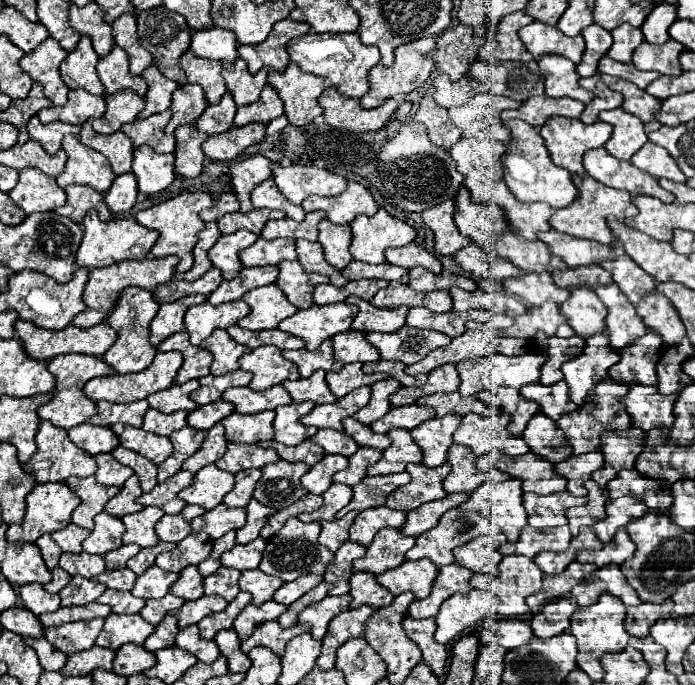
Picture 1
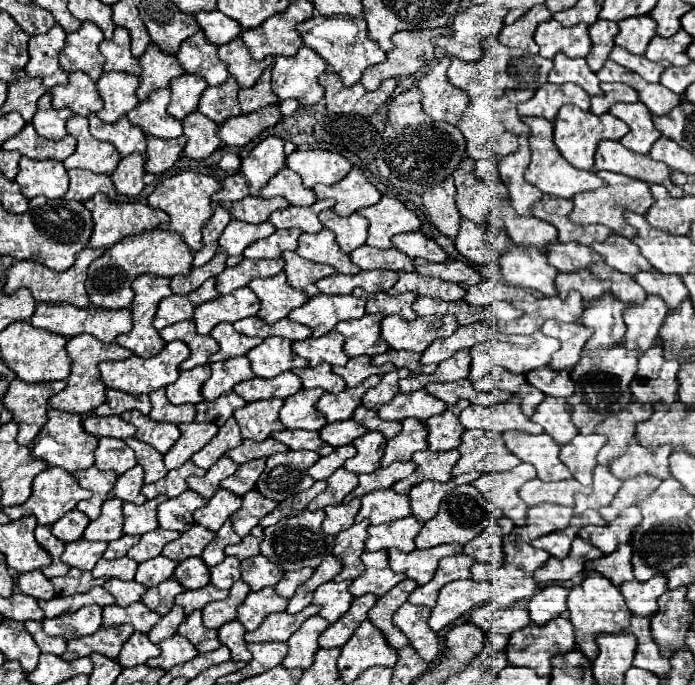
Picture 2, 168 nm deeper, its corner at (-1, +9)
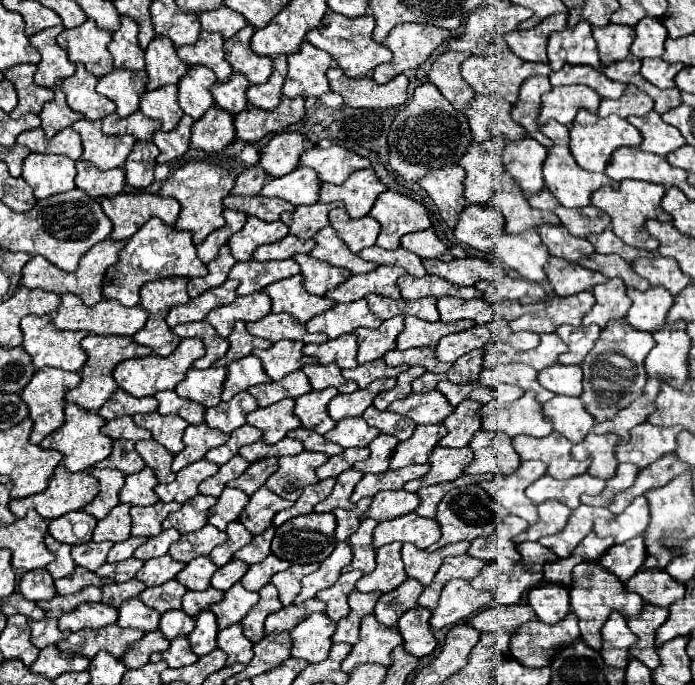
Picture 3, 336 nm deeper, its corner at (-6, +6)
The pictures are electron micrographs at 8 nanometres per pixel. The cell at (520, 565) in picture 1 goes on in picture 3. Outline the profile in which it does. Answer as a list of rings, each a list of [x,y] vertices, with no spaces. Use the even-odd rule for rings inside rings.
[[[522,542],[518,544],[518,552],[522,554],[517,562],[512,560],[498,560],[498,562],[490,562],[484,566],[482,574],[476,576],[470,584],[474,588],[480,588],[480,590],[486,590],[490,592],[498,602],[499,605],[515,605],[518,604],[518,598],[523,596],[530,589],[536,587],[538,582],[543,580],[543,566],[546,562],[552,562],[556,560],[558,556],[552,552],[552,550],[546,550],[540,542]],[[514,566],[514,568],[512,568]],[[500,572],[500,574],[498,574]]]

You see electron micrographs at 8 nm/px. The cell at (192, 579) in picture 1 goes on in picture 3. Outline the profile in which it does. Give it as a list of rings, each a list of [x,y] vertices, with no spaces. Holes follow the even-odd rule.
[[[198,556],[186,564],[186,568],[176,576],[176,580],[188,590],[206,590],[210,586],[210,578],[218,568],[208,556]]]

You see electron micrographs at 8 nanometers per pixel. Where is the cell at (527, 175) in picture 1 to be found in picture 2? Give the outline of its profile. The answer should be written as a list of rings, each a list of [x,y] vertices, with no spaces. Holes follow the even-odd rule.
[[[521,117],[521,121],[531,129],[531,135],[529,135],[531,163],[529,163],[527,171],[525,171],[527,183],[531,183],[533,187],[537,187],[543,193],[557,195],[557,197],[563,197],[563,199],[571,199],[575,193],[593,191],[593,189],[603,185],[603,181],[597,175],[593,175],[593,171],[575,169],[573,165],[569,165],[561,157],[561,153],[557,151],[555,143],[553,143],[553,125],[551,125],[551,121],[547,121],[543,117]]]

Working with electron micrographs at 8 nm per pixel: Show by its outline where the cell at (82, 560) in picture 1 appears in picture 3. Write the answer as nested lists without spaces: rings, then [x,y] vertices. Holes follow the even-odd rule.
[[[86,542],[72,546],[72,558],[78,566],[84,566],[88,570],[98,570],[106,562],[106,554],[112,548],[112,542]]]

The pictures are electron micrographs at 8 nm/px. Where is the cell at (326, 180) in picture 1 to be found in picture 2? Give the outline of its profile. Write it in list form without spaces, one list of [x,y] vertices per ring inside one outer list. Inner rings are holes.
[[[321,149],[293,151],[287,157],[285,165],[303,179],[303,185],[307,189],[311,189],[317,183],[333,185],[341,181],[351,169],[351,163],[345,157],[341,157],[339,153],[321,151]]]

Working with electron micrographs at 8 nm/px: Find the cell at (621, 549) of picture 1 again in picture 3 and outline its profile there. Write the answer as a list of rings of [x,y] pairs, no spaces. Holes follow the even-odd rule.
[[[638,496],[622,514],[614,516],[612,520],[598,518],[594,522],[594,532],[598,536],[614,536],[616,542],[622,544],[622,542],[634,538],[636,534],[644,532],[648,524],[650,524],[648,502],[644,496]]]

